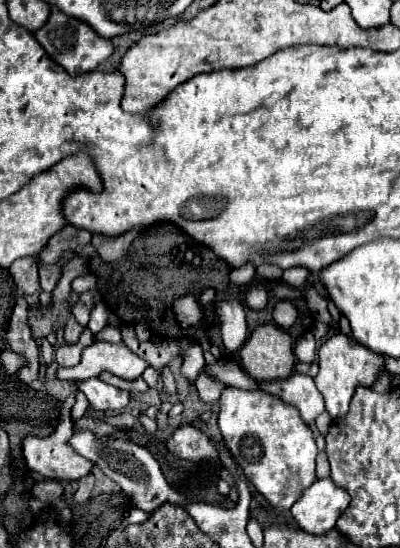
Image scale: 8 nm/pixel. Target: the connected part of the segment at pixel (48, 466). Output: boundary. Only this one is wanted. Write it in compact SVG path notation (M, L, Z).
M77 389L73 390L65 402L61 405L59 411L59 423L56 431L50 437L24 437L22 439L22 457L26 461L26 467L30 471L36 471L44 477L50 479L80 479L84 475L90 473L92 463L88 459L84 459L82 455L78 455L72 447L70 447L70 437L72 437L72 420L71 408L75 403Z

